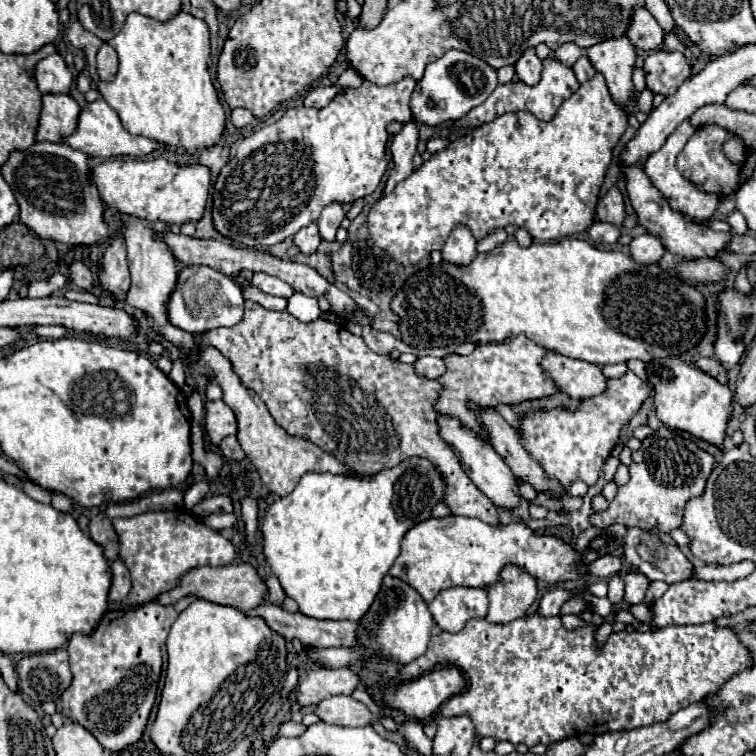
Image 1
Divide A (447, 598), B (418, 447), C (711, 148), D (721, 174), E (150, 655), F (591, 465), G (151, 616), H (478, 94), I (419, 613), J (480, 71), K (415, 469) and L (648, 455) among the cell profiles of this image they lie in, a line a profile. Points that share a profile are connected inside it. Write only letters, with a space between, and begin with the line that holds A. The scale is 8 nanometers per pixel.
A
B
C D
E G
F
H J
I
K
L

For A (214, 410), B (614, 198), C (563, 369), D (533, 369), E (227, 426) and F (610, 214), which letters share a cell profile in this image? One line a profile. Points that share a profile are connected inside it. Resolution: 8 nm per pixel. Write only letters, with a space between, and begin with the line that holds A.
A E
B F
C
D

